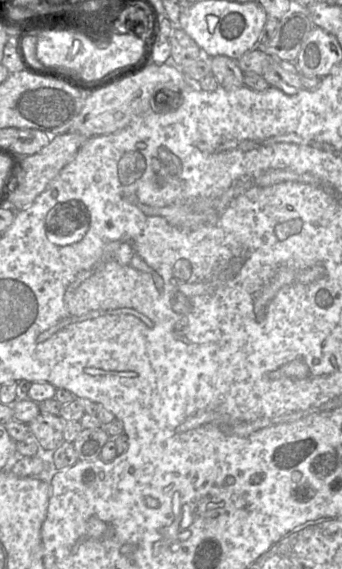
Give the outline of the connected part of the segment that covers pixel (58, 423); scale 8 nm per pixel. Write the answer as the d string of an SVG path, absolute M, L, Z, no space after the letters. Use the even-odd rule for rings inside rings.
M40 414L27 424L40 445L40 451L54 452L65 441L65 422L60 416Z

